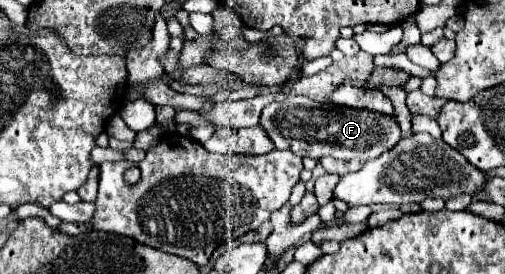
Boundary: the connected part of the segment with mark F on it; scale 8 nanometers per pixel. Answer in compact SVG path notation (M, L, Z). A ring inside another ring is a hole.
M286 96L284 100L268 104L262 110L260 126L266 130L268 138L274 142L274 146L278 150L292 150L294 154L308 156L314 160L320 160L322 156L332 156L338 160L356 158L360 162L368 162L368 160L374 160L378 154L394 148L400 140L400 126L396 124L394 118L386 118L386 116L370 112L370 110L354 110L354 108L332 106L328 102L316 102L306 96Z

